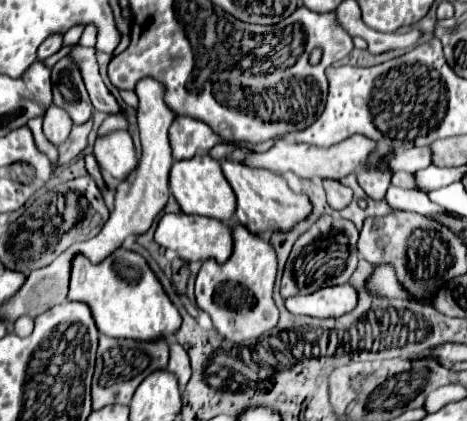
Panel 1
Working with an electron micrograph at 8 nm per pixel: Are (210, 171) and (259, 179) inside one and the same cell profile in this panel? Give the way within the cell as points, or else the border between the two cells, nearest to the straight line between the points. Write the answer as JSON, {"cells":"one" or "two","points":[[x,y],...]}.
{"cells":"two","points":[[221,161],[224,176],[230,183],[230,186],[232,186],[232,190],[237,198],[234,220]]}

